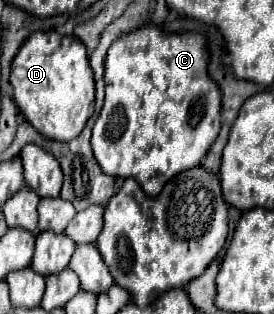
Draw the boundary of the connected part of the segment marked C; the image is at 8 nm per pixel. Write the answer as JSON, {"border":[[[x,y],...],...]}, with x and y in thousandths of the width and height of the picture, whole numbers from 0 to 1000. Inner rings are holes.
{"border":[[[569,83],[467,102],[409,140],[387,178],[387,318],[336,414],[336,478],[380,554],[496,567],[540,624],[577,624],[584,599],[657,541],[730,529],[737,503],[803,420],[803,280],[759,242],[759,166],[737,108],[606,108]]]}

